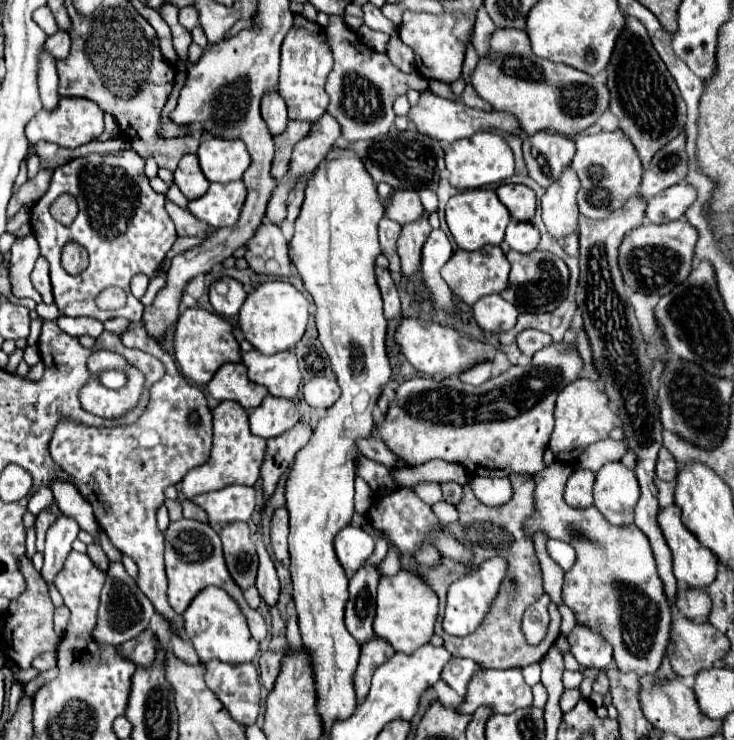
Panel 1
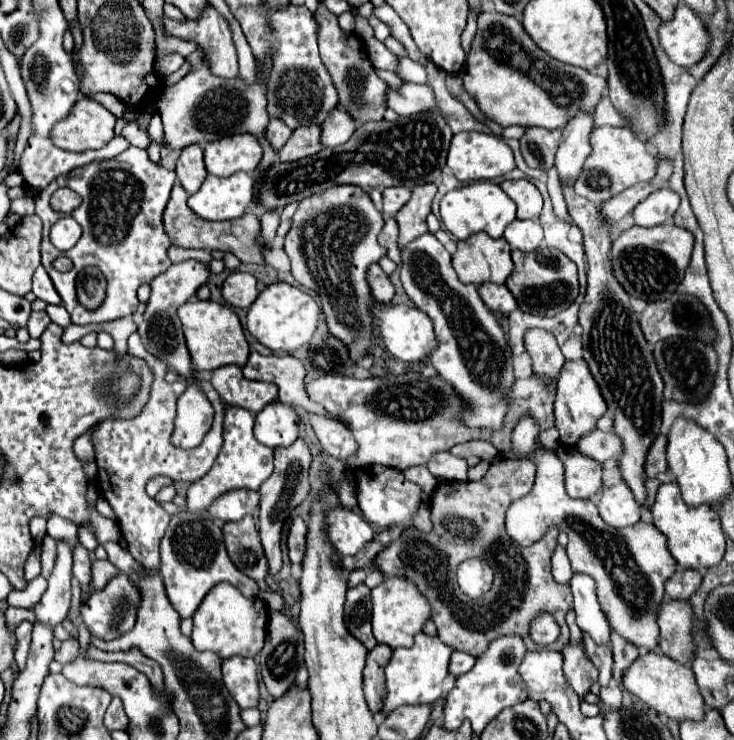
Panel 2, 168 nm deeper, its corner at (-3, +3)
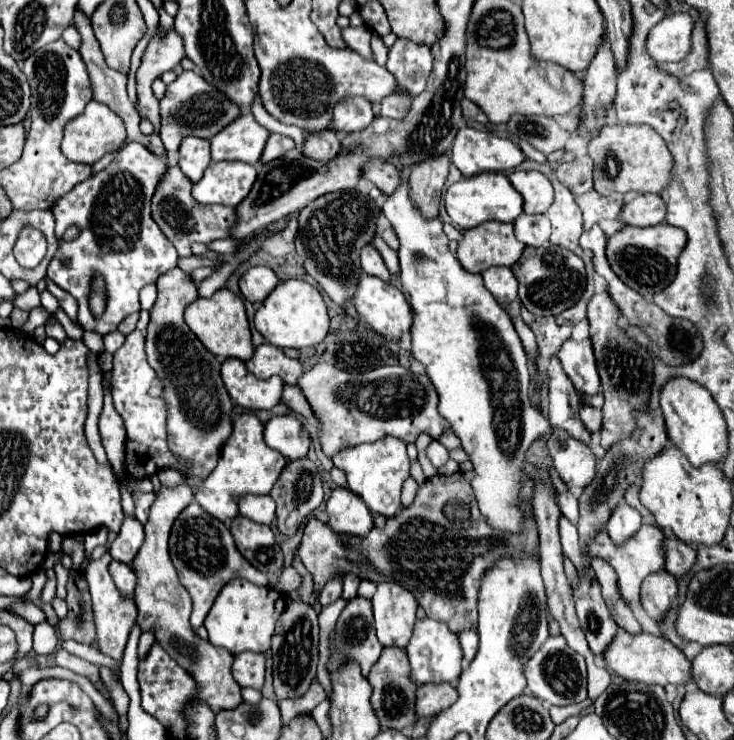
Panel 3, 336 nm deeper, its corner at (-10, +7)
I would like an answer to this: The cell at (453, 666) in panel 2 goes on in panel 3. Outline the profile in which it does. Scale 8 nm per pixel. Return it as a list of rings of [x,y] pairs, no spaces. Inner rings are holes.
[[[462,631],[462,633],[458,633],[458,637],[460,637],[464,659],[472,661],[478,651],[478,633],[476,631]]]

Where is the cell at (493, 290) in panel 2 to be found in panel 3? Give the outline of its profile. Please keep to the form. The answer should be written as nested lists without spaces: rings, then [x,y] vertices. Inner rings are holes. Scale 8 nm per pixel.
[[[490,267],[482,273],[486,289],[496,297],[500,305],[510,305],[518,297],[518,281],[506,267]]]

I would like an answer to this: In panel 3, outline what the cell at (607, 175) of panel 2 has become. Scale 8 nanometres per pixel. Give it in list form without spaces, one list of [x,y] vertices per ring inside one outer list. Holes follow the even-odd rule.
[[[606,125],[588,143],[588,155],[594,159],[594,189],[600,195],[628,193],[628,191],[660,193],[670,181],[670,171],[672,171],[672,163],[674,163],[662,137],[656,131],[650,131],[648,125]]]

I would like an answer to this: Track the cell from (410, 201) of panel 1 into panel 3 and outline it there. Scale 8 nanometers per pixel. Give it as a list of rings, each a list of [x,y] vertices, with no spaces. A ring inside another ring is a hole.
[[[370,161],[364,167],[364,177],[372,181],[384,195],[392,195],[398,189],[398,183],[402,183],[400,171],[392,163],[384,161]]]

